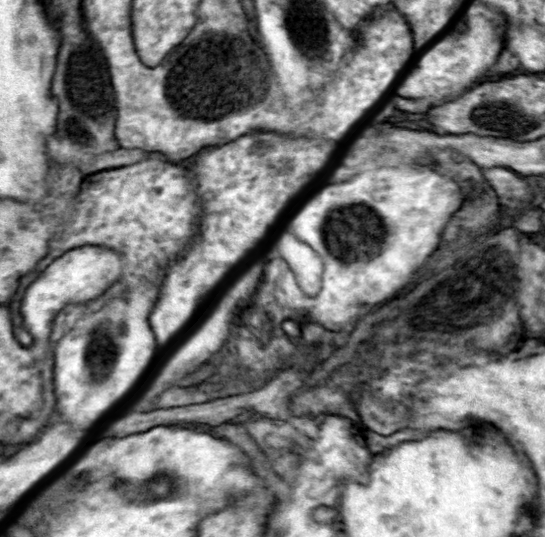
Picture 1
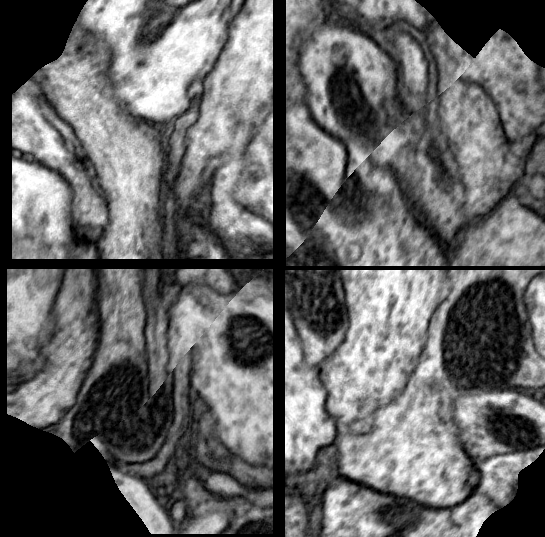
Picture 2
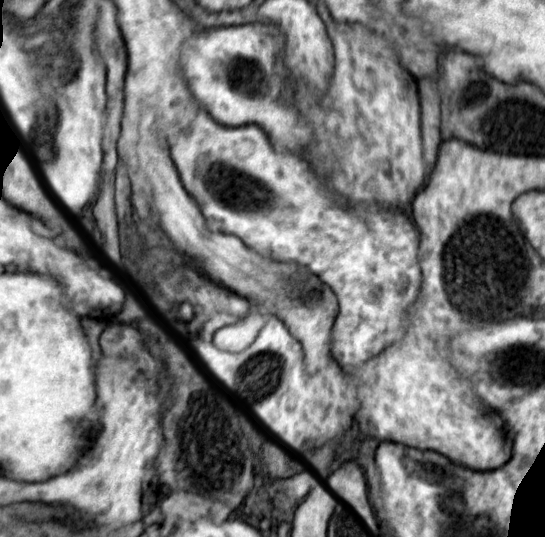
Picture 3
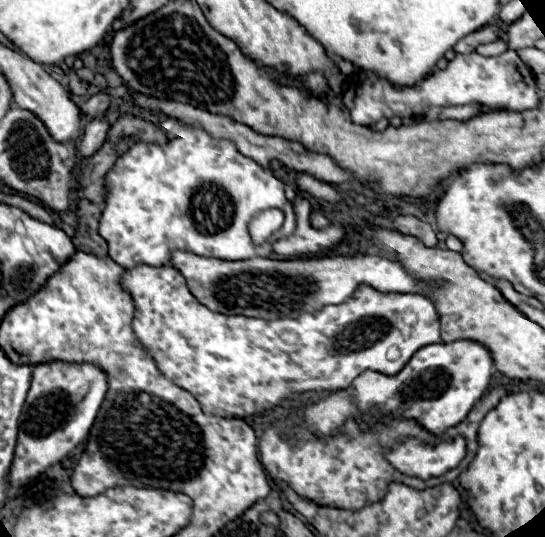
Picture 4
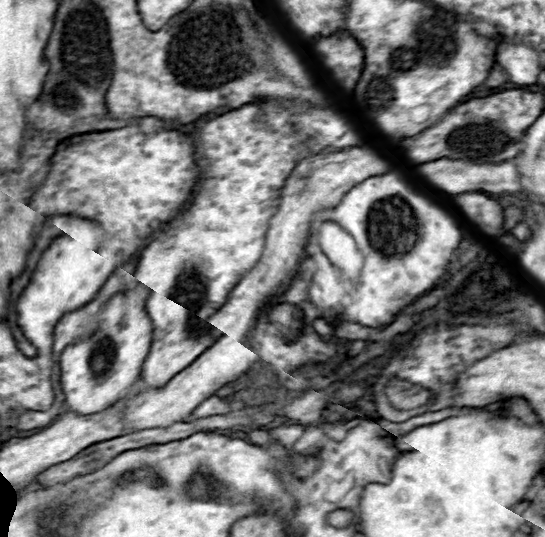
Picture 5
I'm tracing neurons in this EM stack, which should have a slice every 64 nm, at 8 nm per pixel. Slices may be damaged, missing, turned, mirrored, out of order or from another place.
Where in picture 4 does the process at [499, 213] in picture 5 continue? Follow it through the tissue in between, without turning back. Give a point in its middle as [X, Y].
[96, 131]

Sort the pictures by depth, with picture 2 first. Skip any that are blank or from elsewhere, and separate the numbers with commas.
2, 4, 3, 1, 5

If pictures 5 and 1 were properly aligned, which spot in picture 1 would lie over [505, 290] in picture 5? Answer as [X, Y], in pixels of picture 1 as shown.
[473, 301]

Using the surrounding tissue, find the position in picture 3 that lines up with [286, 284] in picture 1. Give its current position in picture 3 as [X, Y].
[226, 315]

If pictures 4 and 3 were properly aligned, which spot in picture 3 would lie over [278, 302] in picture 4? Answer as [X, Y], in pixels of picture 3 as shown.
[283, 271]

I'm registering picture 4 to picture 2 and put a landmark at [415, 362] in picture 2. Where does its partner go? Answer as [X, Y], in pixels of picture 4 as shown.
[152, 363]

